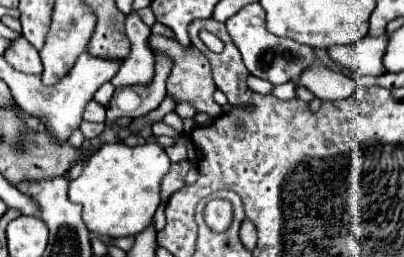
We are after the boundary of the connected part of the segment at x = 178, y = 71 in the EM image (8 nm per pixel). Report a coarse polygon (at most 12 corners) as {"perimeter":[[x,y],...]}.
{"perimeter":[[149,36],[153,52],[173,58],[167,80],[175,104],[189,102],[213,118],[209,60],[195,46]]}

